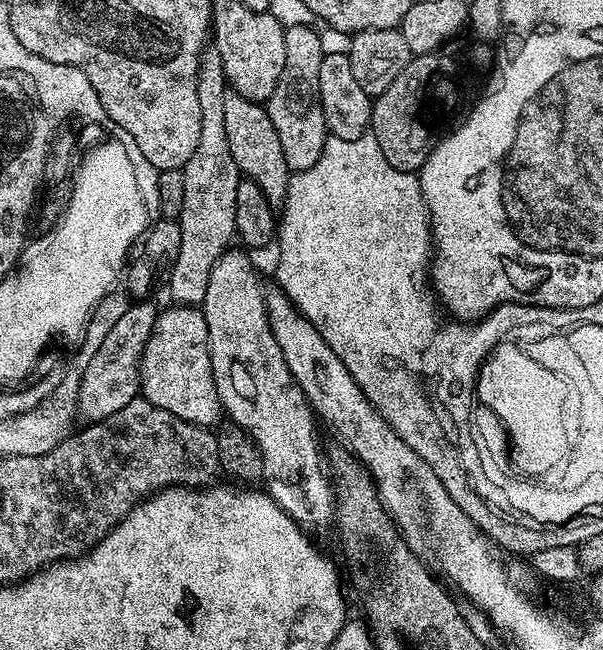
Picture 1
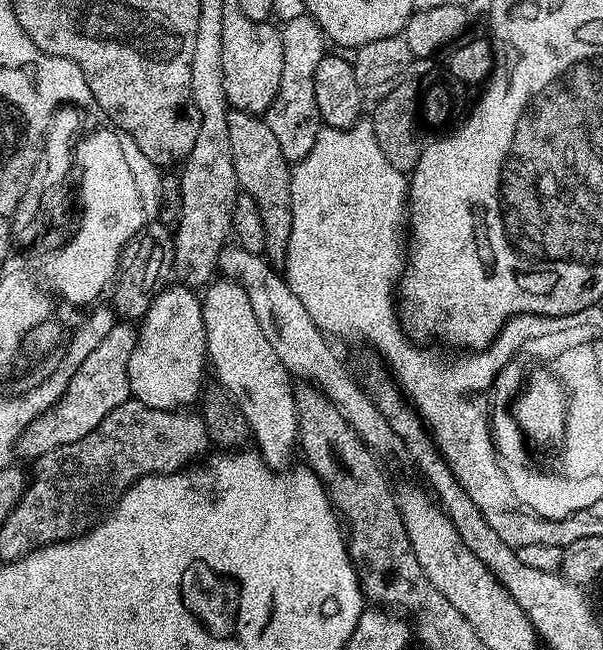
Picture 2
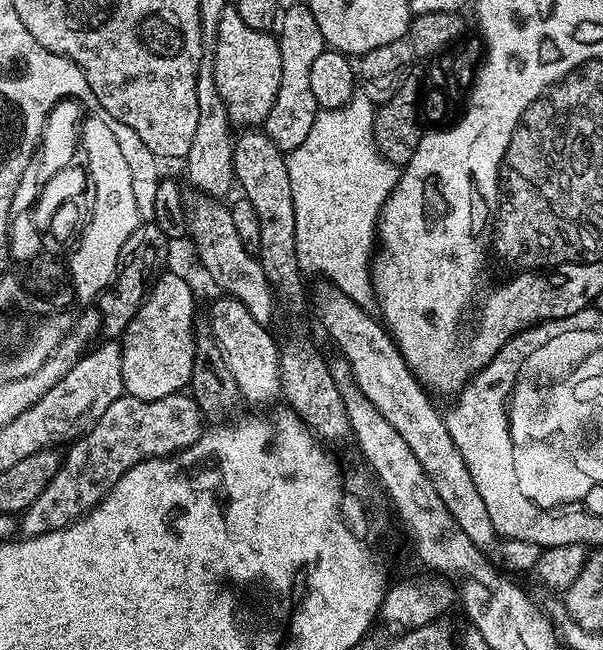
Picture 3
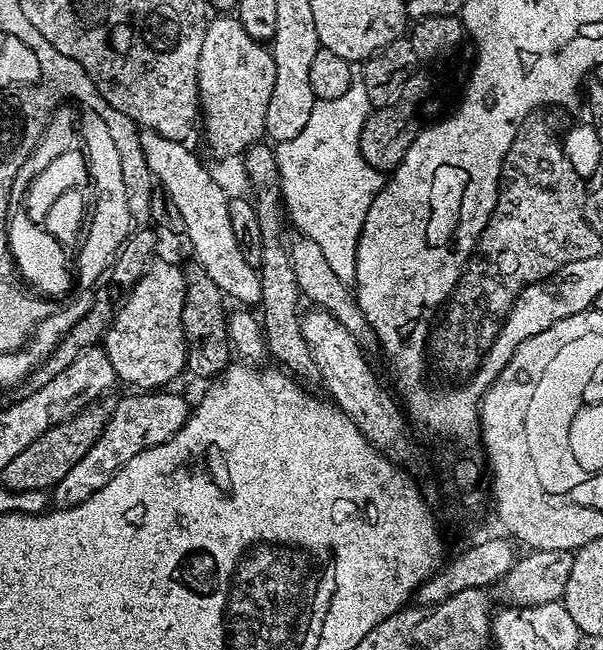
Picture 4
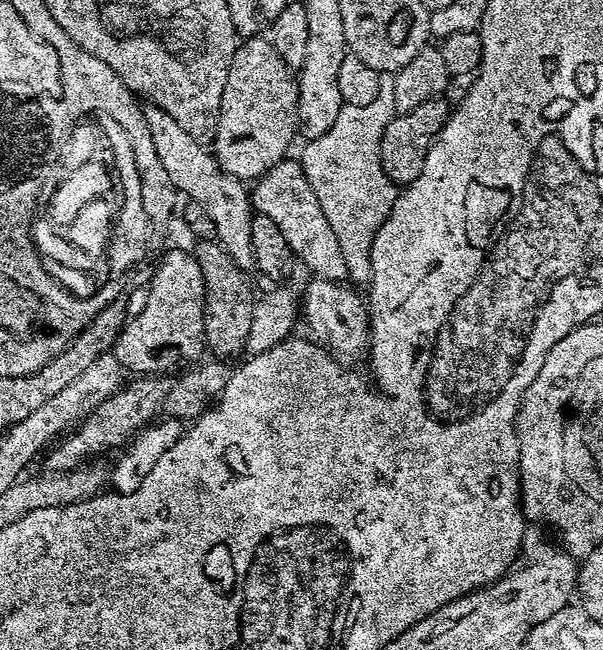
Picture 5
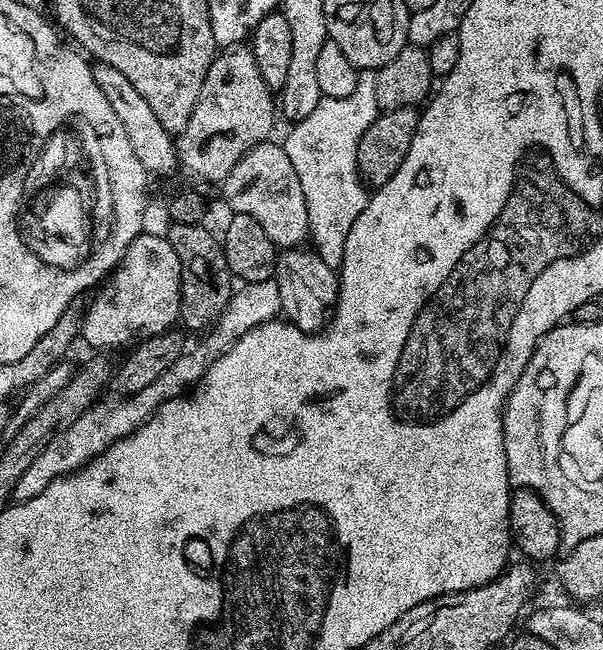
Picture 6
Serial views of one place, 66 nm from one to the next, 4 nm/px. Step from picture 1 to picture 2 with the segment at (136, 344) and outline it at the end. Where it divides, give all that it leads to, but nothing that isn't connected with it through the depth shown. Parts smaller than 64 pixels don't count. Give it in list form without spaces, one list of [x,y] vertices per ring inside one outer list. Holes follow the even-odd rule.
[[[116,322],[106,338],[98,342],[98,346],[85,351],[84,361],[77,366],[69,378],[65,393],[52,408],[47,409],[20,436],[18,452],[29,458],[45,456],[56,448],[66,446],[70,442],[78,442],[78,438],[86,438],[106,414],[110,414],[118,406],[122,406],[132,395],[128,367],[130,354],[134,354],[137,329],[128,322]]]

